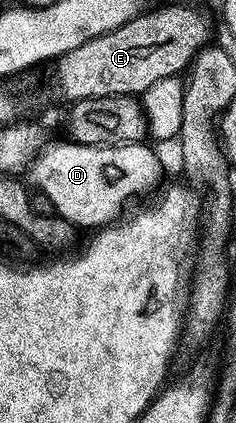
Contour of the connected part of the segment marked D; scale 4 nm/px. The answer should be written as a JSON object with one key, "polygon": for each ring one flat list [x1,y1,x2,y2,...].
{"polygon":[[46,144,34,157,31,174,34,183,41,188,42,195,53,204,52,212,67,219,78,230,96,231,114,224,126,212,125,204,132,197,149,192,152,194,162,184,161,161,155,150,148,149,148,144,66,144]]}

